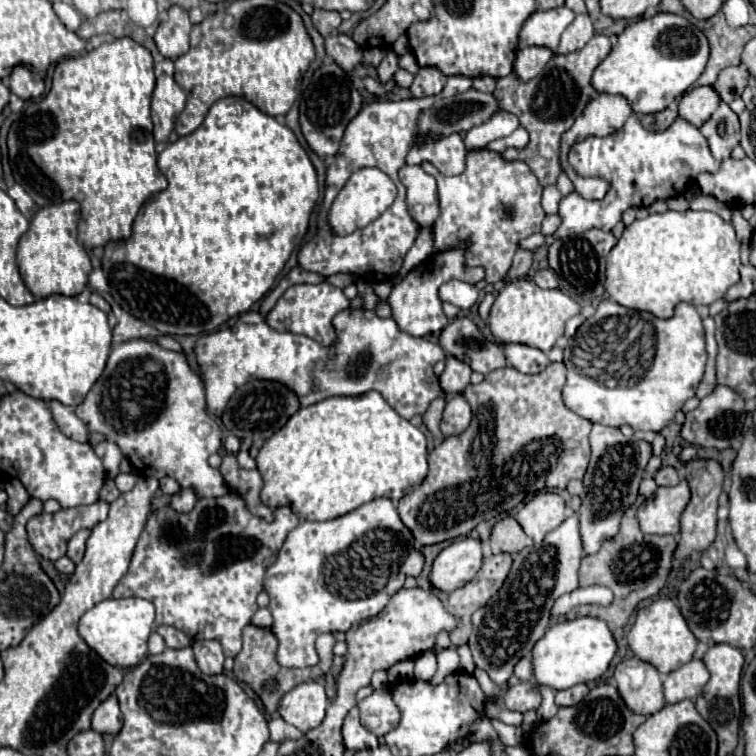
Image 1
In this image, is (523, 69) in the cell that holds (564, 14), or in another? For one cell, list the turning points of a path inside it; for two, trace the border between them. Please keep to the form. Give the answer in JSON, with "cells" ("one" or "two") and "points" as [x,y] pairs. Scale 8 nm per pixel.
{"cells":"two","points":[[518,49],[525,49],[526,47],[538,46],[546,47],[547,50],[552,50],[553,52],[555,52]]}

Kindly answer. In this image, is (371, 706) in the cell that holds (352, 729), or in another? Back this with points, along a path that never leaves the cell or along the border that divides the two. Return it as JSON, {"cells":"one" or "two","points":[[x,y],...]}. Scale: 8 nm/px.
{"cells":"two","points":[[357,706],[362,725],[367,727],[381,740]]}

